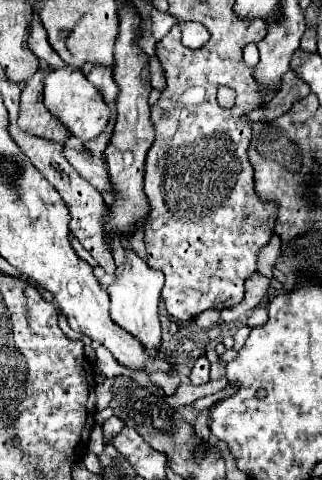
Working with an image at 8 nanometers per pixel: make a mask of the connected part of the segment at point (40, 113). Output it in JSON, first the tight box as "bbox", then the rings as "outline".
{"bbox":[19,65,69,143],"outline":[[[41,65],[37,73],[25,81],[19,103],[19,125],[31,135],[63,143],[69,137],[69,131],[43,103],[43,75],[47,69],[49,65]]]}

